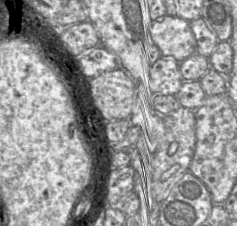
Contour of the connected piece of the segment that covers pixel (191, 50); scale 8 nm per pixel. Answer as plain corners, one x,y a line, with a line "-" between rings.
165,16
152,22
150,37
163,57
181,62
196,54
196,39
190,21
177,16

